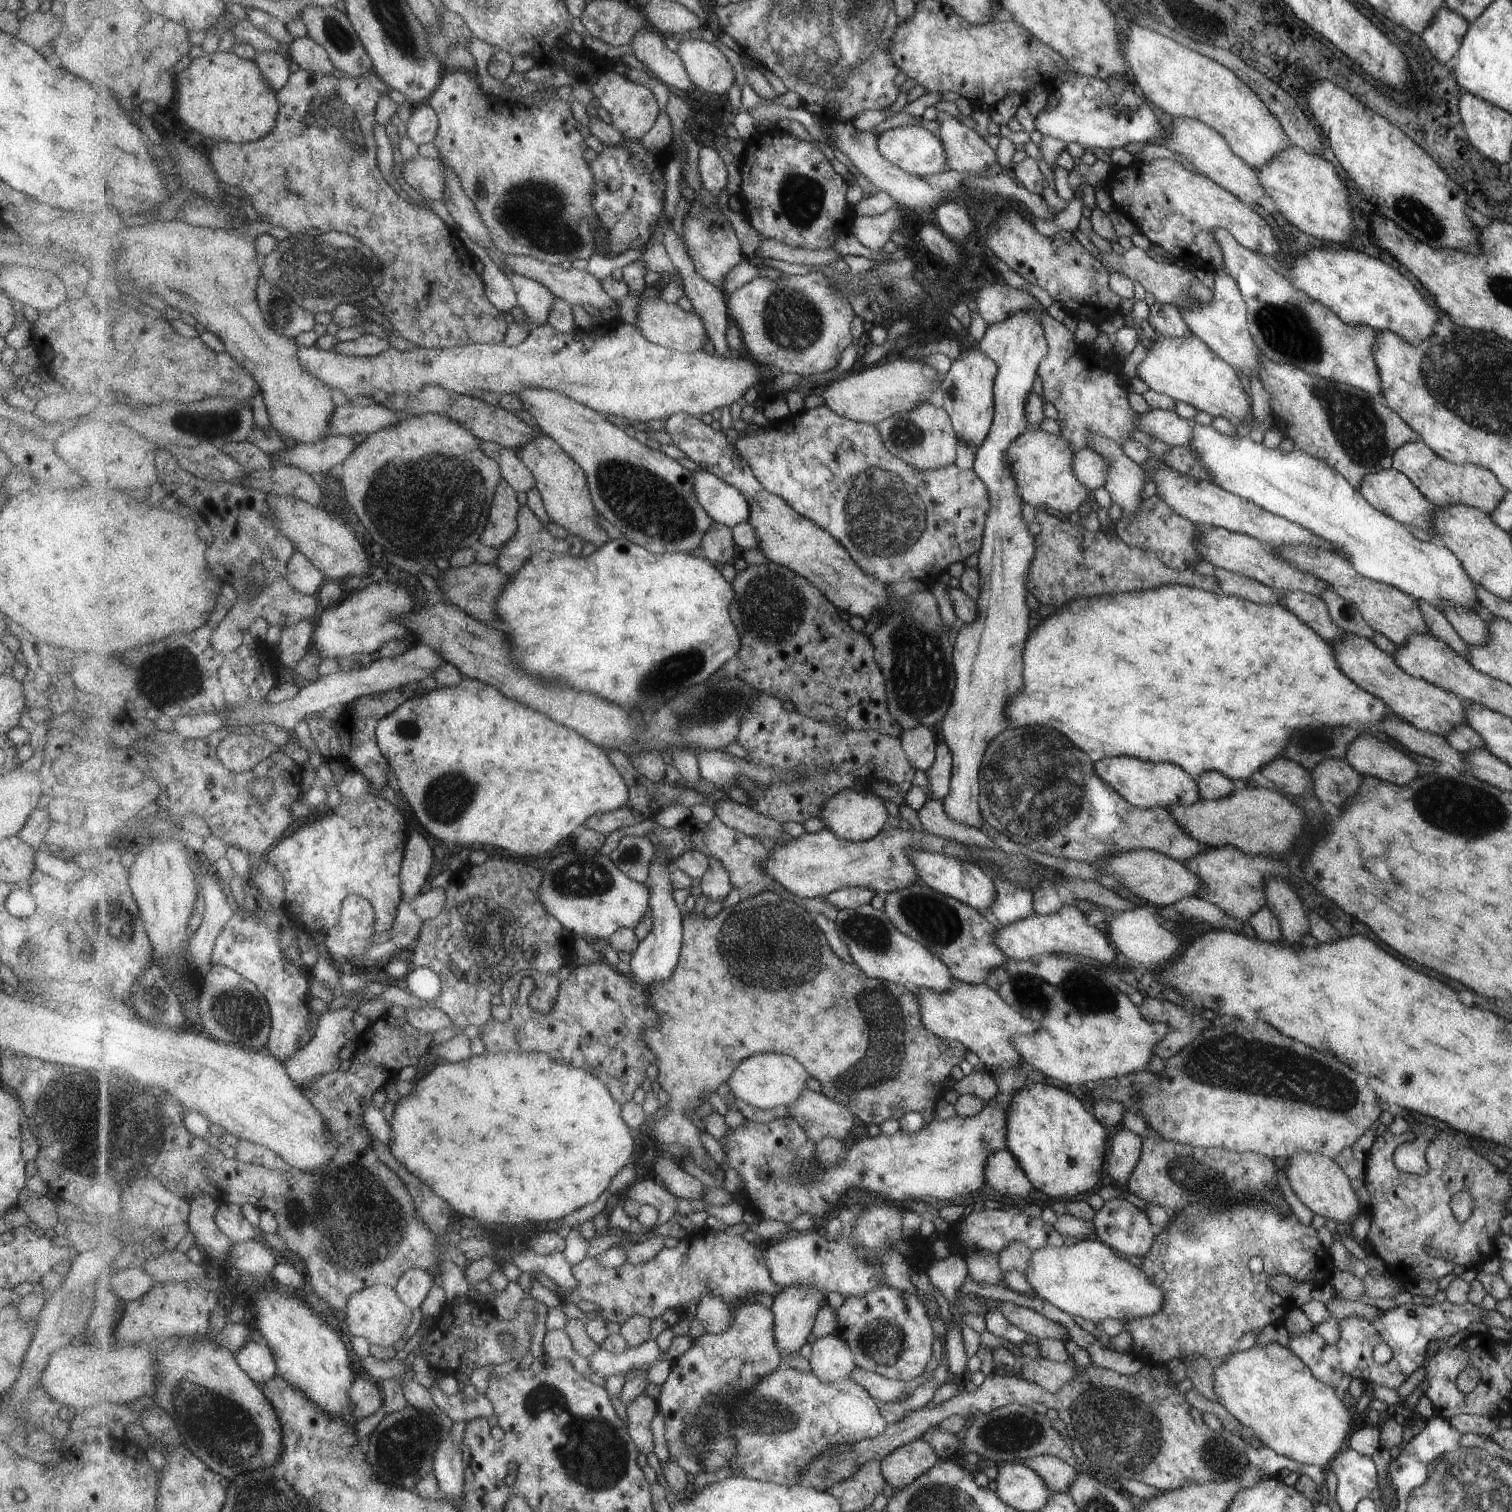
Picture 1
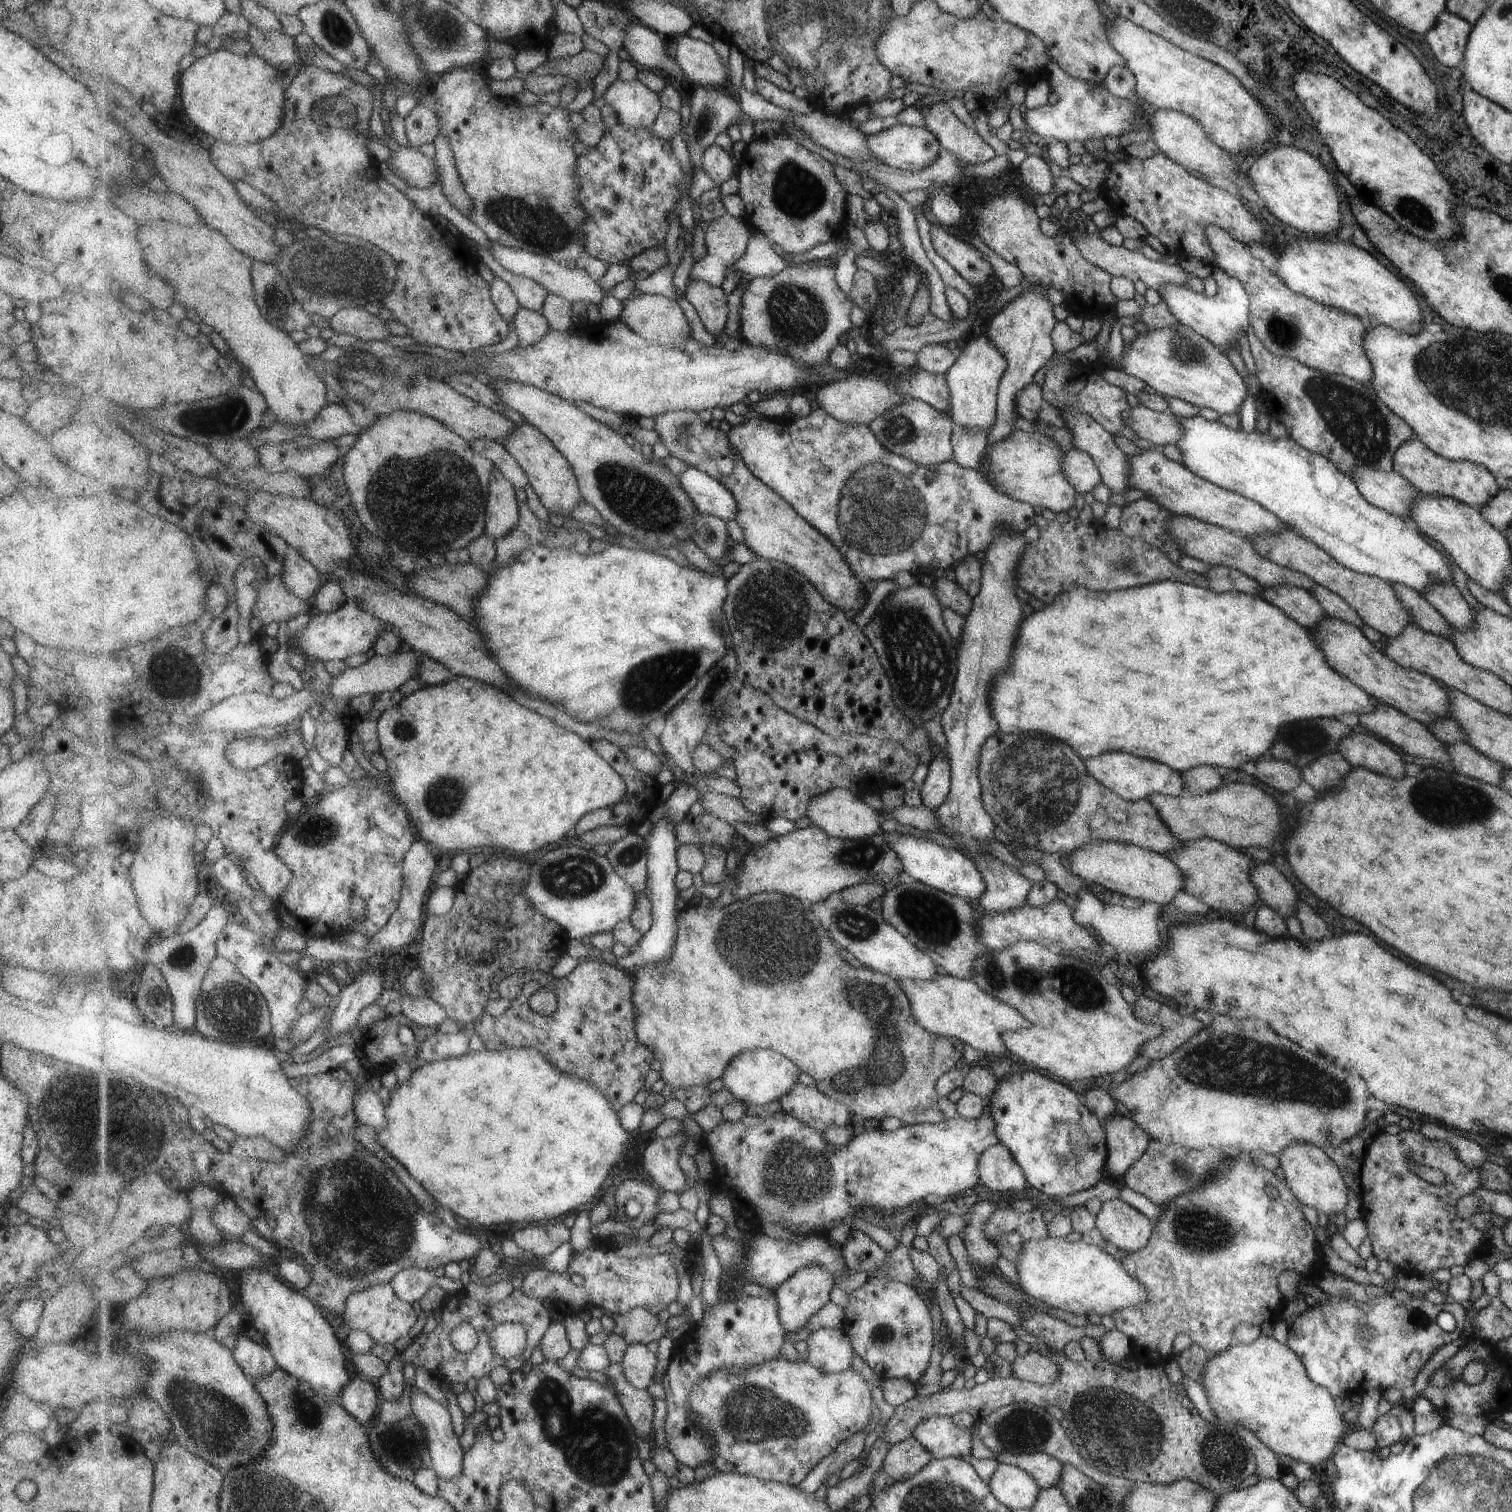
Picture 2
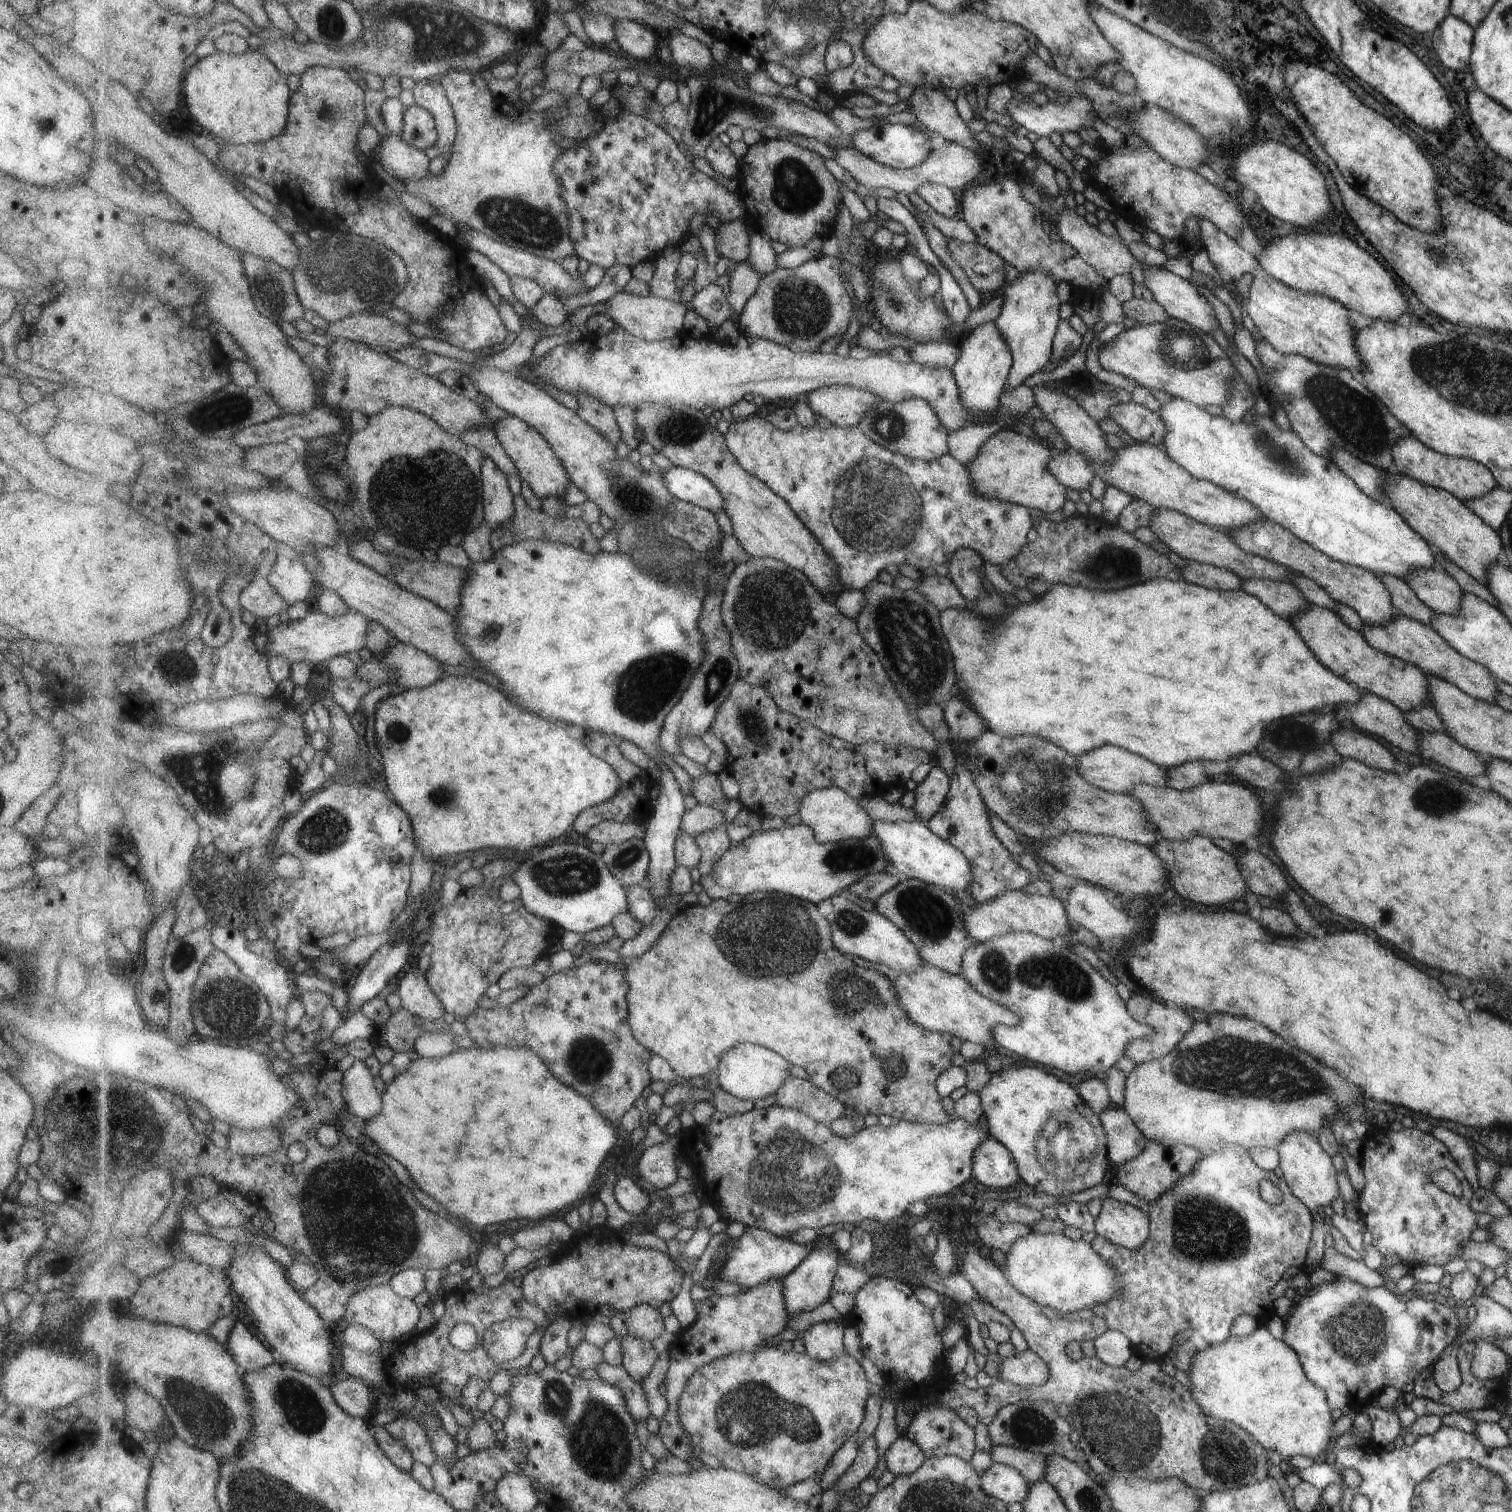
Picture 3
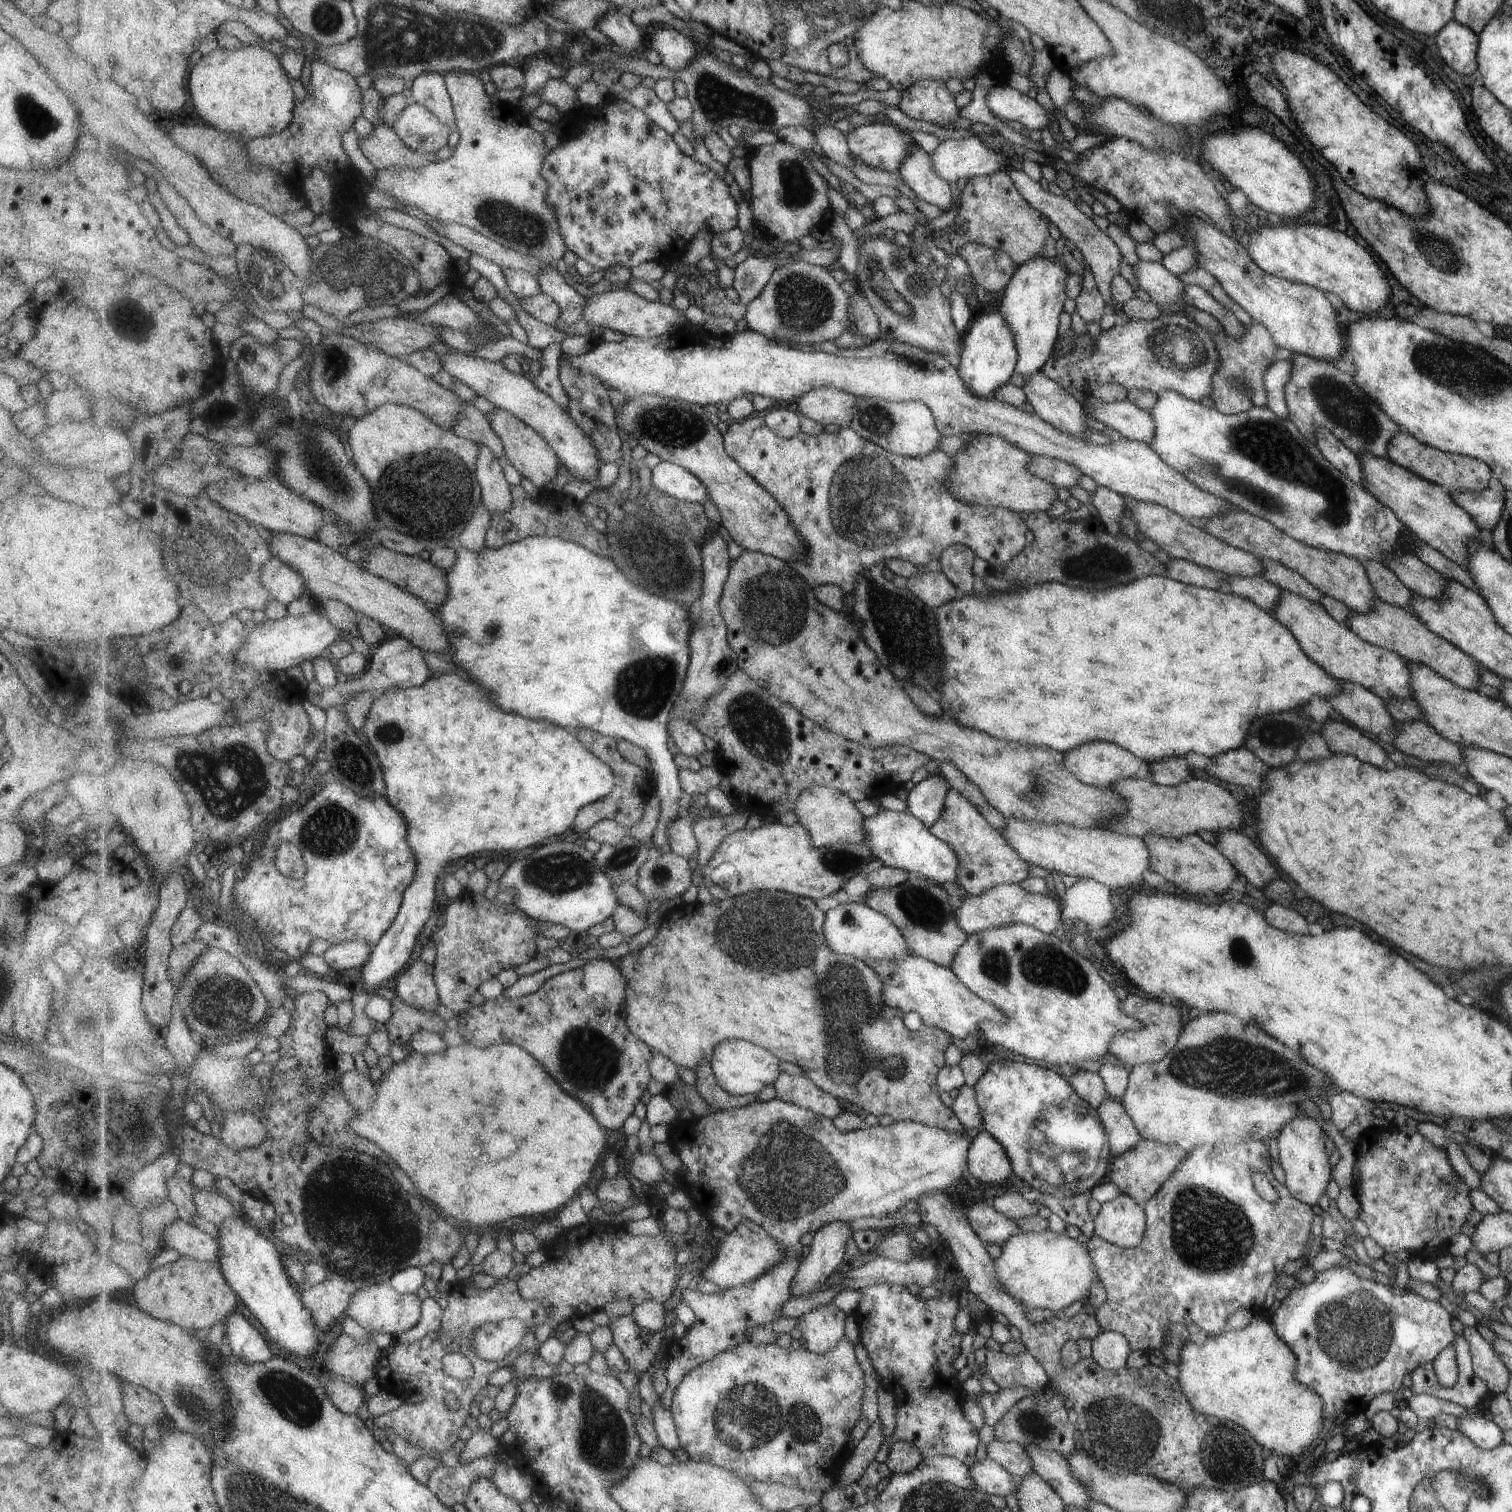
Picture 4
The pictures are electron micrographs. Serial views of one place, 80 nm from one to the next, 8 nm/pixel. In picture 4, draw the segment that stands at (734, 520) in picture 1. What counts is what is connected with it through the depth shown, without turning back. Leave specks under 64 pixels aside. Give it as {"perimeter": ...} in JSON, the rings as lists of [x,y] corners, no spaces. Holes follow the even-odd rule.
{"perimeter":[[[661,460],[651,469],[651,480],[657,488],[681,500],[701,504],[709,500],[703,481],[681,465]]]}

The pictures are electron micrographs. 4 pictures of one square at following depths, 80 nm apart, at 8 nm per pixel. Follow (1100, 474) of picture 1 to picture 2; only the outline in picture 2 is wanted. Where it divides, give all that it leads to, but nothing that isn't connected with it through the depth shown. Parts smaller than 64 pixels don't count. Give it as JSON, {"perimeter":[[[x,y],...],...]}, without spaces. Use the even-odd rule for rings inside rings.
{"perimeter":[[[1079,449],[1071,450],[1062,454],[1059,468],[1063,478],[1075,489],[1076,493],[1091,492],[1095,485],[1100,482],[1100,474],[1091,457]]]}

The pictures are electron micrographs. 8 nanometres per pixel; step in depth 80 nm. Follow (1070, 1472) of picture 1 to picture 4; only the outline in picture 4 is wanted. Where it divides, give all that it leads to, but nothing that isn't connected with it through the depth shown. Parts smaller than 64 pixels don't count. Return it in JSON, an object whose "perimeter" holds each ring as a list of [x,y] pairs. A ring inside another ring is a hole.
{"perimeter":[[[991,1440],[986,1445],[986,1458],[1002,1465],[1007,1472],[1023,1478],[1032,1471],[1028,1454],[1017,1443]]]}

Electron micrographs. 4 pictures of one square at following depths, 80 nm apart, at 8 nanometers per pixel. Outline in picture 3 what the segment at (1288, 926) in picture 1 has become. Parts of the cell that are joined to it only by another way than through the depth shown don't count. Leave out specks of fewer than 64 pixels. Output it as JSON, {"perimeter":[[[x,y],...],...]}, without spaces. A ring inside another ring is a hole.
{"perimeter":[[[1245,849],[1233,854],[1237,858],[1237,865],[1243,876],[1248,890],[1254,892],[1257,897],[1268,896],[1269,898],[1280,900],[1287,892],[1287,882],[1265,856],[1261,856],[1259,851]]]}

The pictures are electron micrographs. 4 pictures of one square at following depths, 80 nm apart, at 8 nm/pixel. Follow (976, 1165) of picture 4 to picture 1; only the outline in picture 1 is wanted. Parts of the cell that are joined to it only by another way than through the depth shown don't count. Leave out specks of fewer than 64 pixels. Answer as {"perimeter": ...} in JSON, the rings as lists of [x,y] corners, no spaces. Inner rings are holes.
{"perimeter":[[[1007,1150],[995,1151],[989,1154],[985,1162],[985,1184],[1003,1194],[1026,1196],[1032,1184],[1022,1172],[1014,1156]]]}

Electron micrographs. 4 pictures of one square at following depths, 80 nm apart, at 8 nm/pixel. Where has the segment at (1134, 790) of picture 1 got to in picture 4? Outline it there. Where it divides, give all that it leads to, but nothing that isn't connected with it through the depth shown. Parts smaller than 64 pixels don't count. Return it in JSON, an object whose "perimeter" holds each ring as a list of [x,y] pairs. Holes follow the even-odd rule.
{"perimeter":[[[1085,742],[1077,748],[1071,748],[1063,754],[1062,769],[1080,780],[1083,784],[1093,785],[1099,788],[1107,788],[1111,783],[1116,783],[1118,778],[1139,777],[1146,779],[1148,764],[1140,758],[1135,758],[1131,752],[1109,744],[1109,742]]]}

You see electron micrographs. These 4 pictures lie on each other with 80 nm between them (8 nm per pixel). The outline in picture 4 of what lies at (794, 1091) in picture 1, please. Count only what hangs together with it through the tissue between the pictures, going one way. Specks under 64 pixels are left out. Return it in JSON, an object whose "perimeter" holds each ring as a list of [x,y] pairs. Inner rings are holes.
{"perimeter":[[[725,1040],[715,1048],[712,1062],[715,1076],[719,1084],[732,1095],[739,1096],[745,1094],[757,1094],[761,1092],[767,1084],[774,1084],[782,1073],[779,1070],[781,1060],[773,1056],[769,1050],[755,1046],[745,1040]]]}

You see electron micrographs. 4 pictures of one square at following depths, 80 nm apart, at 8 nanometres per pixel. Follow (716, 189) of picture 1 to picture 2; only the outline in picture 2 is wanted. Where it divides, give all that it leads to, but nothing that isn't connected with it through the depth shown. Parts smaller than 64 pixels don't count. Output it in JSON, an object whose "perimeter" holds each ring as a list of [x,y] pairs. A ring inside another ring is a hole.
{"perimeter":[[[711,145],[706,148],[706,155],[703,157],[703,170],[715,182],[720,185],[729,180],[731,176],[739,174],[738,161],[735,161],[731,151],[723,150],[721,146]]]}

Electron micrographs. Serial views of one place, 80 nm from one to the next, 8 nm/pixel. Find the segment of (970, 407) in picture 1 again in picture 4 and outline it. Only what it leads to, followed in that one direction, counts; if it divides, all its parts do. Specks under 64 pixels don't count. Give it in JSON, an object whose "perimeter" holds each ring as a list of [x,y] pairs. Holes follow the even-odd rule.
{"perimeter":[[[995,305],[995,308],[987,310],[987,314],[981,314],[969,323],[967,334],[965,334],[963,344],[961,344],[958,365],[956,366],[958,375],[967,384],[970,391],[975,396],[984,399],[991,399],[995,388],[1008,382],[1018,360],[1015,336],[1004,321],[998,305]]]}

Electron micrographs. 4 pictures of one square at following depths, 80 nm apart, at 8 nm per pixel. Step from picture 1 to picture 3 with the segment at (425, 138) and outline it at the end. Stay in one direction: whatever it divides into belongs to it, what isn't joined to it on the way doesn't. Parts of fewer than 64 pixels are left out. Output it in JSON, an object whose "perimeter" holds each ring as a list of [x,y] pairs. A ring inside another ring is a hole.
{"perimeter":[[[416,102],[404,112],[402,137],[412,147],[427,150],[438,143],[436,116]]]}

